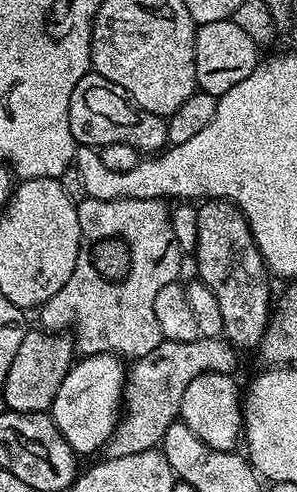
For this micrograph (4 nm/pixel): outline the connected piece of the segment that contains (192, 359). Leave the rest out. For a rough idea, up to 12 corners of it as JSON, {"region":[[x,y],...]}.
{"region":[[225,338],[163,339],[129,364],[107,459],[155,450],[184,389],[233,372]]}

